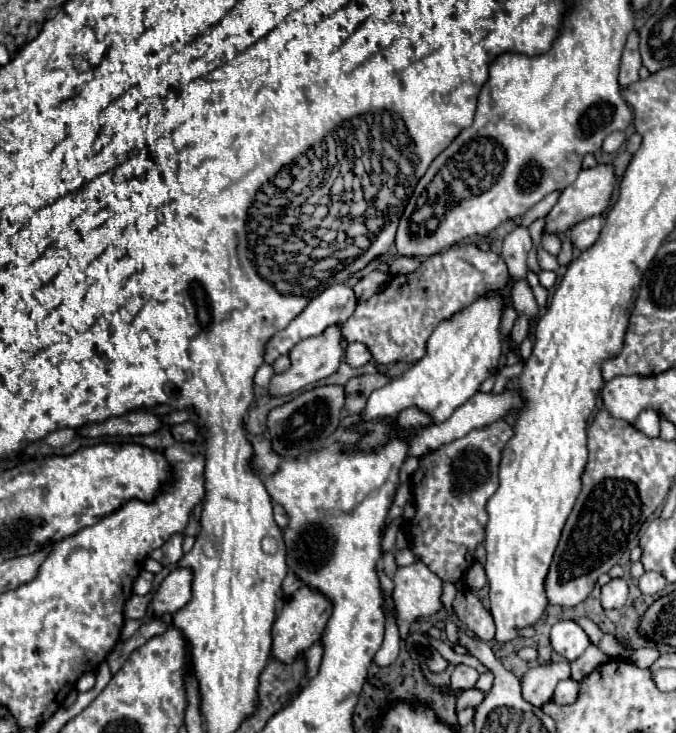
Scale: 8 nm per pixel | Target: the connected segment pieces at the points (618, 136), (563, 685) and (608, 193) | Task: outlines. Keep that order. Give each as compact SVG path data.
M614 131L614 133L610 133L610 135L604 139L602 149L604 149L606 153L614 153L614 151L618 151L618 149L622 147L622 143L624 143L624 141L626 141L624 131Z
M566 679L566 681L558 683L552 701L556 705L568 705L568 703L576 701L576 697L578 697L578 683L572 681L572 679Z
M610 163L596 165L596 167L590 167L590 169L582 169L578 173L578 179L562 191L558 203L548 213L548 221L546 221L544 231L560 233L560 231L566 231L568 227L576 225L578 221L584 221L592 215L602 215L606 211L606 207L610 205L614 183L616 183L616 175L614 175L614 167Z

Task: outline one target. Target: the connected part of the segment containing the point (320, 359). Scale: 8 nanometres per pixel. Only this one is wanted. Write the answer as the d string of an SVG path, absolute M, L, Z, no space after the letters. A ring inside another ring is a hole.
M330 325L324 333L300 341L300 343L290 351L292 367L290 367L286 373L280 373L280 375L274 375L274 377L272 377L270 387L268 387L268 395L270 395L270 397L288 395L288 393L292 393L292 391L298 391L298 389L310 385L310 383L316 383L316 381L320 381L320 379L324 379L324 377L336 373L338 367L340 367L342 357L344 357L344 349L342 349L342 325Z

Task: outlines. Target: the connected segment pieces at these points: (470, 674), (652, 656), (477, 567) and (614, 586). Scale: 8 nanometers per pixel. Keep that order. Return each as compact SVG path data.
M456 665L454 667L454 673L452 673L452 679L450 679L450 687L454 691L466 691L470 687L476 685L480 673L472 667L466 667L466 665Z
M642 647L642 649L638 649L638 651L630 657L630 661L644 669L644 667L650 667L650 665L658 659L658 655L660 655L660 653L658 653L656 647Z
M474 563L474 565L468 569L468 573L464 575L462 583L464 583L468 589L472 589L472 591L476 591L476 589L484 587L484 583L486 583L486 573L484 573L484 567L482 567L480 563Z
M612 579L610 583L606 583L602 587L600 601L602 601L604 609L620 609L626 603L626 597L628 597L626 581L624 579Z

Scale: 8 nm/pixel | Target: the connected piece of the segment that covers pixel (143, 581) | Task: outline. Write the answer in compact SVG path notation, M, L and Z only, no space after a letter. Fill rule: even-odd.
M142 569L133 585L133 592L137 595L144 596L152 589L154 574Z

